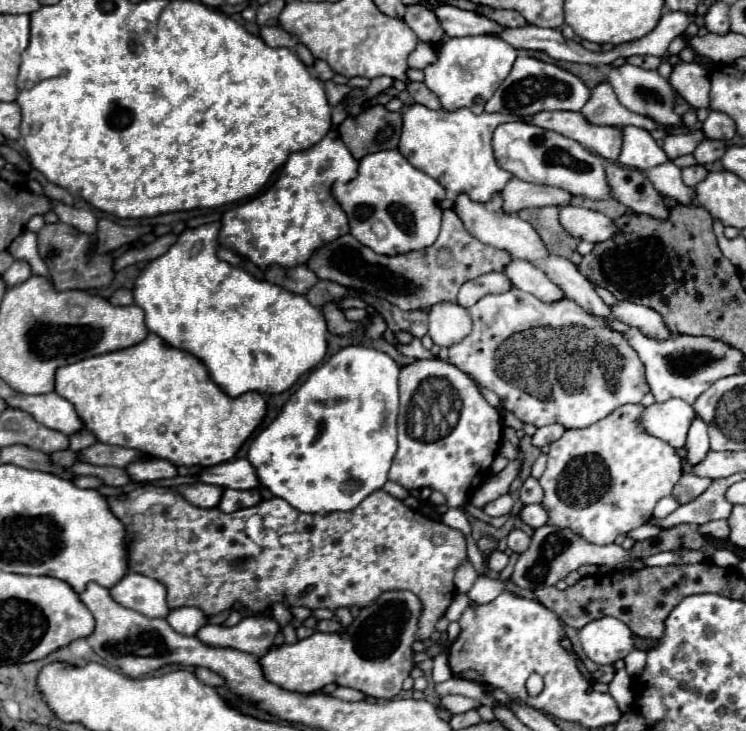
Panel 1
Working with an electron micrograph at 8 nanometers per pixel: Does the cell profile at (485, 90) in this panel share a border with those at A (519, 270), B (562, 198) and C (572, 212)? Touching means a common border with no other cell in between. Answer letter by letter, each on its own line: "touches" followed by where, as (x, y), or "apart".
A: apart
B: apart
C: apart

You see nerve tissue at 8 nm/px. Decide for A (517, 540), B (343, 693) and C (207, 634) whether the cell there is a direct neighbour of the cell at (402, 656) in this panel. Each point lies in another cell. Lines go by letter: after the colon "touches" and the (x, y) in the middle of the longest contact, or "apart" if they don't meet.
A: apart
B: touches (352, 687)
C: touches (265, 652)

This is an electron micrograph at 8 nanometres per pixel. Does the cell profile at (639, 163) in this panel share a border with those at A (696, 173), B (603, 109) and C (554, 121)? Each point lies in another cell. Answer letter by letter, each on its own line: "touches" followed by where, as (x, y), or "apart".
A: apart
B: touches (636, 126)
C: touches (620, 144)

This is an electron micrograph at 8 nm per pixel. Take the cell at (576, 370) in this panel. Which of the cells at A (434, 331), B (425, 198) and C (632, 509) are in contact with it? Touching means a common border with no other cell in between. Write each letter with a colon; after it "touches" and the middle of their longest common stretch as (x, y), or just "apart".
A: touches (466, 335)
B: apart
C: touches (604, 417)

